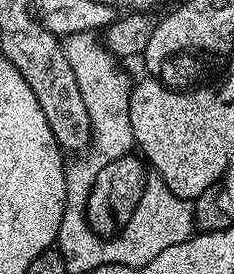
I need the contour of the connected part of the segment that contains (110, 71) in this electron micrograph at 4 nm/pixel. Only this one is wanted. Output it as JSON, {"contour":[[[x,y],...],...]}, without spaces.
{"contour":[[[95,31],[74,33],[63,41],[63,46],[70,70],[74,70],[74,78],[78,78],[78,90],[82,90],[82,98],[86,98],[86,110],[90,114],[92,127],[91,147],[124,148],[131,153],[134,141],[128,113],[130,79],[116,65],[119,64],[117,57],[104,47]]]}

